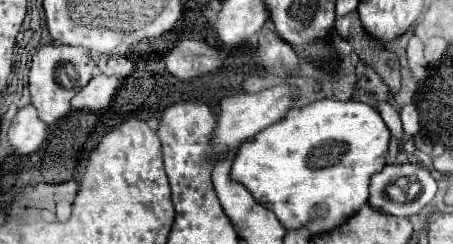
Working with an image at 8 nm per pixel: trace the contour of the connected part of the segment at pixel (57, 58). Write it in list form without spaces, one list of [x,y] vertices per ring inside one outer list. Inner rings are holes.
[[[47,44],[33,56],[33,64],[29,70],[31,104],[37,108],[37,114],[45,124],[55,124],[69,112],[69,100],[91,80],[93,66],[95,62],[89,52],[77,46]]]

